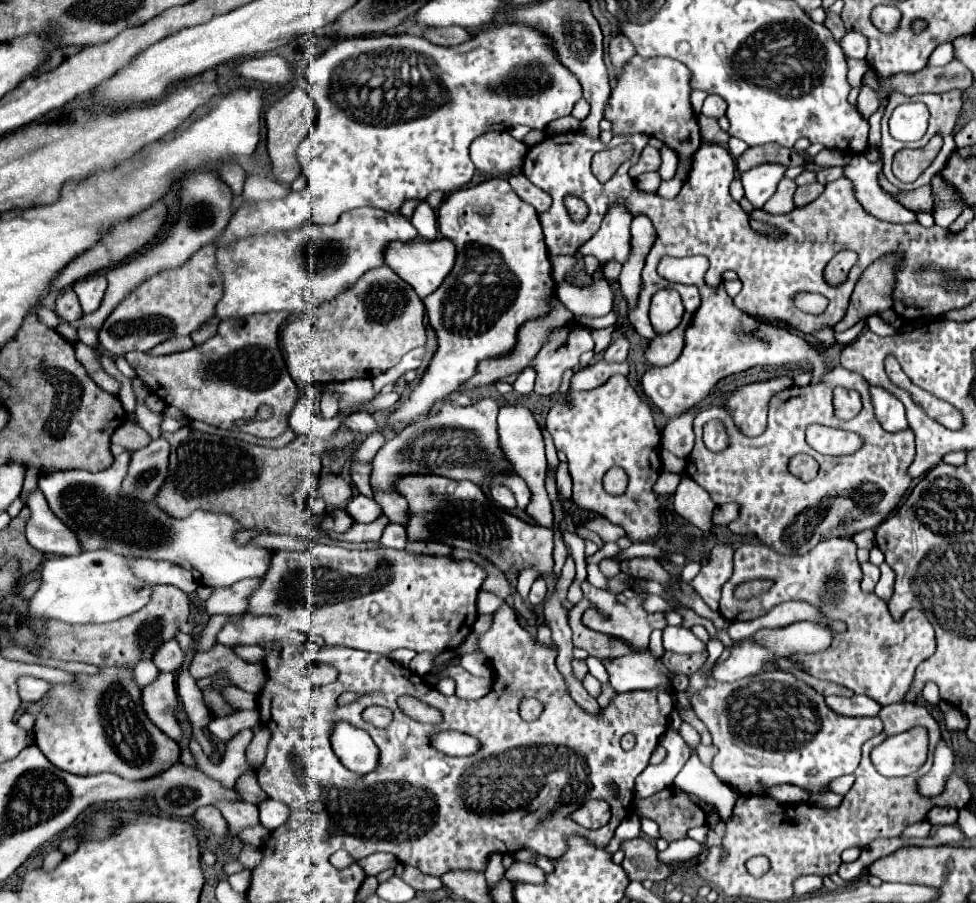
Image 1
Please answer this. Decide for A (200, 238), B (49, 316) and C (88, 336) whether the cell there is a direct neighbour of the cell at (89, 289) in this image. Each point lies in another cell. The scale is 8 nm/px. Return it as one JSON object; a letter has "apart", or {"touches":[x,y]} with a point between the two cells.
{"A":{"touches":[102,298]},"B":"apart","C":"apart"}

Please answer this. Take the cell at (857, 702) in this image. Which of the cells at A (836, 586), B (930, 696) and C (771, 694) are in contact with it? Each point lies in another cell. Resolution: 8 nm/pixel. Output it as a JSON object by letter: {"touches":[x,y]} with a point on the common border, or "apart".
{"A":{"touches":[870,697]},"B":"apart","C":{"touches":[846,714]}}

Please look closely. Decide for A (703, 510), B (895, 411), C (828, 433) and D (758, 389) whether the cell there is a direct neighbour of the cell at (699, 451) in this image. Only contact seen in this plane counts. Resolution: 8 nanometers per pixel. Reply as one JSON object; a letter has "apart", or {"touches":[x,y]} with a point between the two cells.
{"A":{"touches":[702,487]},"B":{"touches":[877,419]},"C":{"touches":[828,454]},"D":{"touches":[766,415]}}

